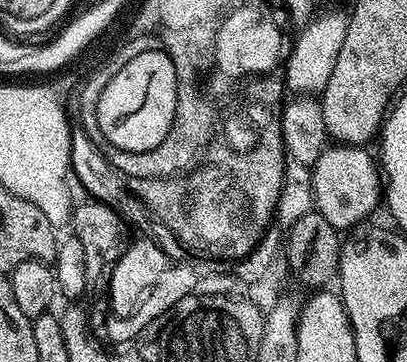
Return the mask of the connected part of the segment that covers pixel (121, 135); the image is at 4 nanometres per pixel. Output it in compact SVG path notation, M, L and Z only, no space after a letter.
M155 48L136 55L107 83L95 106L97 125L116 149L151 151L169 134L176 106L177 72L168 53Z

